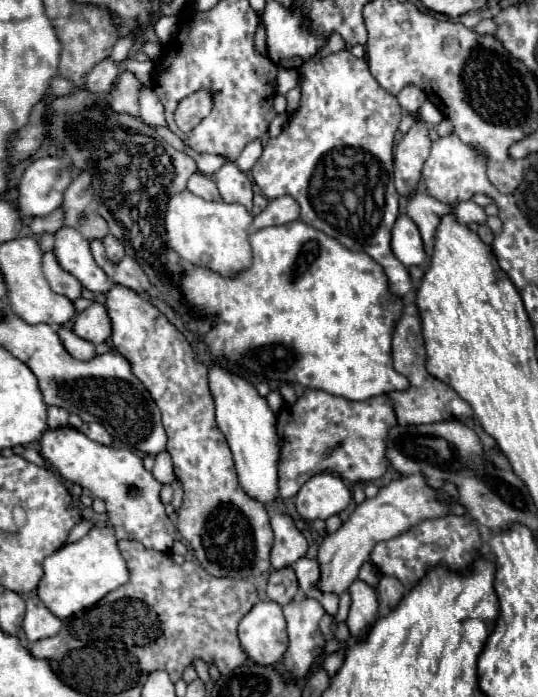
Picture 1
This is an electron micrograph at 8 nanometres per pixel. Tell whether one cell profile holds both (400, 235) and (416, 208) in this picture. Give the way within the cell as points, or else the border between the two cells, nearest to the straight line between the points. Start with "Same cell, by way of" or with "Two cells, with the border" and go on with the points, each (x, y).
Two cells, with the border (406, 214), (419, 229), (428, 259)

